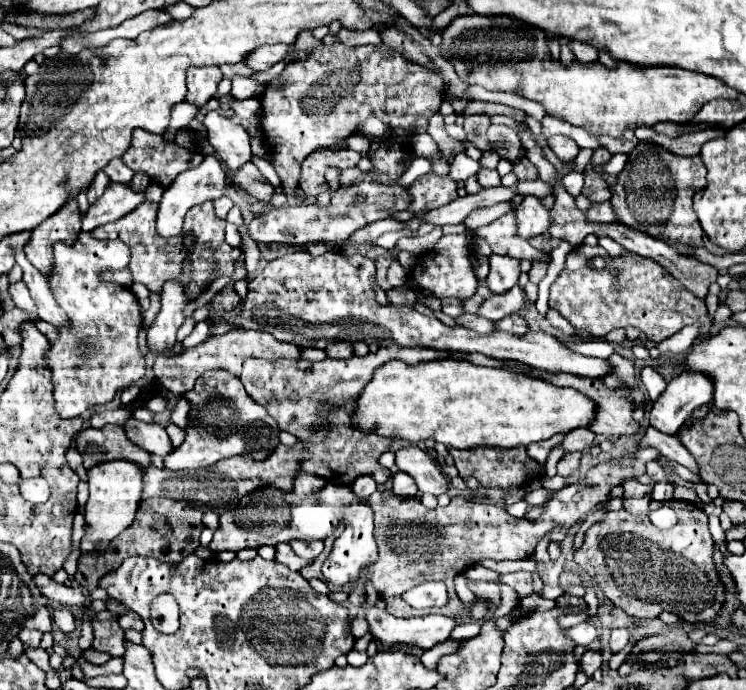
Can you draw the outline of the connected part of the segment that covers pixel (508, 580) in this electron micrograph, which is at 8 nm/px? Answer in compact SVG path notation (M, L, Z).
M529 572L505 574L505 576L501 576L501 582L507 584L507 586L511 586L519 594L519 598L533 594L533 578L531 578Z

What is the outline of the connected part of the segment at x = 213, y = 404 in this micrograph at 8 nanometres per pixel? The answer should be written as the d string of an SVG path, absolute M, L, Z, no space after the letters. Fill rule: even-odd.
M229 370L205 372L201 378L197 378L193 390L185 396L193 406L189 412L189 434L195 438L195 442L183 442L179 448L167 454L165 470L199 470L237 454L247 454L255 460L263 460L271 456L275 446L281 444L277 422L267 414L263 406L247 398L243 384Z

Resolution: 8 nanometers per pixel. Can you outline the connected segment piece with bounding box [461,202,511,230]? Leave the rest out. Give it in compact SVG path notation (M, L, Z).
M505 202L505 204L495 204L495 206L489 206L489 208L477 208L473 210L461 224L469 230L473 230L475 226L483 226L487 222L493 222L499 214L505 214L507 210L511 210L511 206Z

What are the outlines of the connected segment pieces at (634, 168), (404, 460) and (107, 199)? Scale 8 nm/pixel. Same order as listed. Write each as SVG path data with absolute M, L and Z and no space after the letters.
M639 142L629 154L627 166L619 172L617 184L609 186L611 204L619 222L657 238L665 234L667 244L687 254L685 246L703 246L703 228L693 210L693 194L705 186L705 174L707 168L701 156L677 156L651 142Z
M417 446L401 448L395 452L395 466L401 472L407 472L421 492L439 496L449 488L441 466L433 460L427 450L421 450Z
M111 182L109 188L103 192L103 196L97 198L97 202L93 202L89 206L87 214L83 214L81 230L91 232L93 228L97 228L101 224L115 222L117 218L121 218L123 214L129 214L131 208L135 208L143 202L145 202L143 194L135 194L127 184Z

